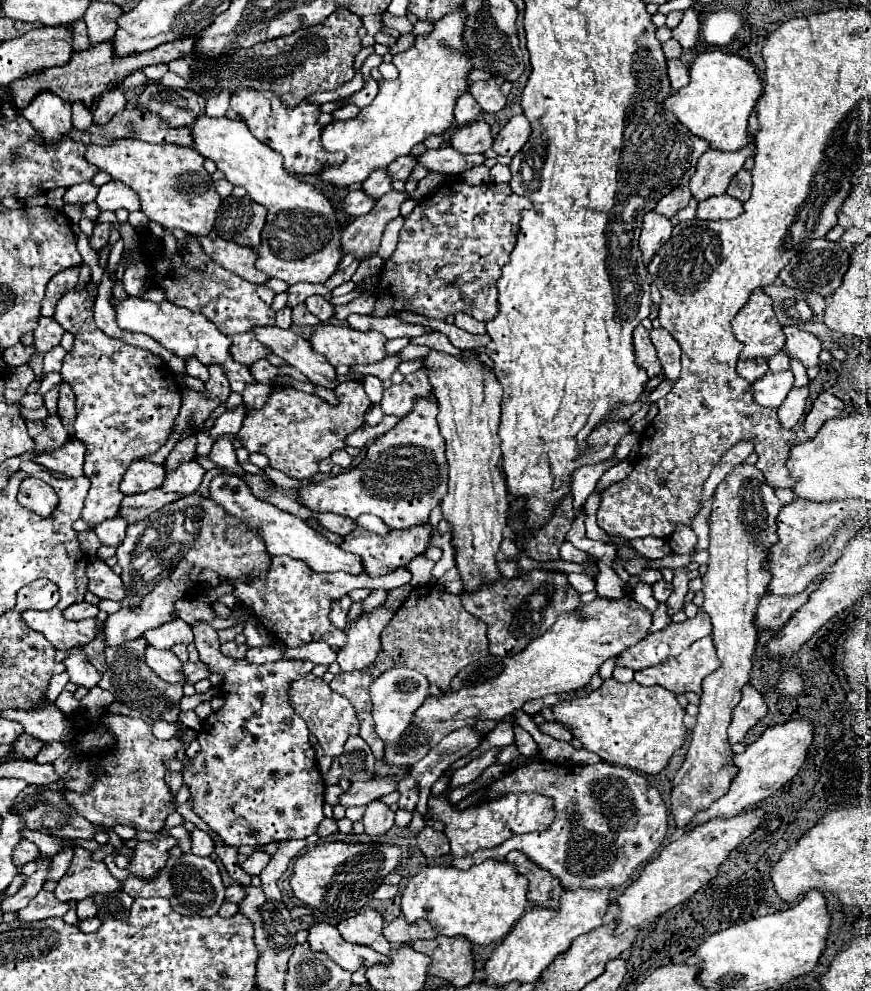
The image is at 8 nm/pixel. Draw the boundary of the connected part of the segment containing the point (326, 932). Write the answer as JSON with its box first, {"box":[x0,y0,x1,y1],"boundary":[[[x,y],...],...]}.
{"box":[307,922,389,972],"boundary":[[[327,922],[309,926],[307,942],[313,952],[325,952],[333,962],[337,962],[341,968],[349,972],[355,972],[359,966],[371,966],[375,962],[389,962],[387,956],[375,952],[369,946],[345,942],[341,934],[337,932],[337,928]]]}

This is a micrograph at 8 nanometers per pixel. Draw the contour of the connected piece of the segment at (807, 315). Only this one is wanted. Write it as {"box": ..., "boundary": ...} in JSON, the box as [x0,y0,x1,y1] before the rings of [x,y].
{"box":[763,284,839,342],"boundary":[[[785,284],[765,286],[763,292],[773,300],[773,310],[781,326],[797,326],[815,334],[821,342],[837,340],[839,334],[825,322],[825,298],[815,292],[803,292]]]}

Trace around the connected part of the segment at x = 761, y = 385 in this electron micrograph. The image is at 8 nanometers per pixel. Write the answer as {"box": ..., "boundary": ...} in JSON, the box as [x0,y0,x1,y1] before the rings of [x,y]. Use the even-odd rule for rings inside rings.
{"box":[753,370,793,408],"boundary":[[[791,370],[785,372],[767,372],[761,380],[753,384],[753,400],[759,406],[779,408],[793,388],[793,374]]]}

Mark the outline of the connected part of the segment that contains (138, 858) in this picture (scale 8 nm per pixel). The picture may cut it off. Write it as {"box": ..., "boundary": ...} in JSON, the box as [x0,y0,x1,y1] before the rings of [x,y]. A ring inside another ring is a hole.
{"box":[129,834,177,878],"boundary":[[[167,834],[155,842],[139,842],[135,846],[135,854],[131,856],[129,872],[141,878],[153,878],[159,868],[165,866],[165,860],[169,858],[169,848],[173,848],[177,842]]]}

